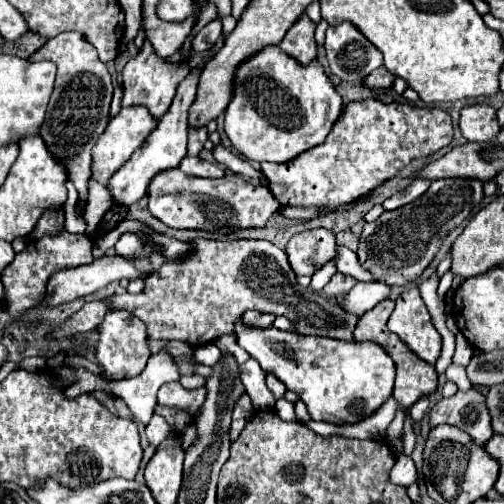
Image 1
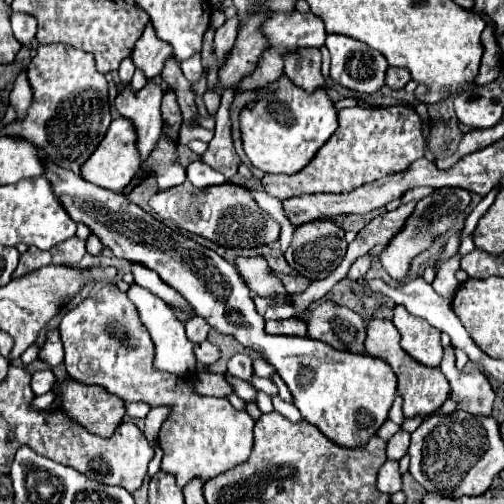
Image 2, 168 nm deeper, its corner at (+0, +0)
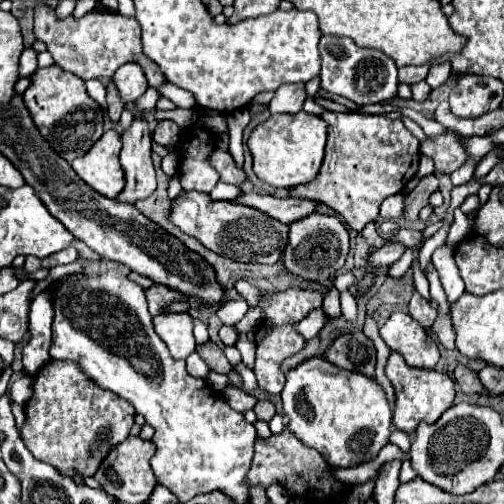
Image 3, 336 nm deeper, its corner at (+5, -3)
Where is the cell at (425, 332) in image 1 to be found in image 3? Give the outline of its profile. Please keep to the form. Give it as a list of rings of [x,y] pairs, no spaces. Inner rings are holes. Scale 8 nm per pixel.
[[[393,312],[379,332],[383,342],[391,350],[401,352],[409,366],[435,368],[439,360],[437,344],[431,334],[407,312]]]

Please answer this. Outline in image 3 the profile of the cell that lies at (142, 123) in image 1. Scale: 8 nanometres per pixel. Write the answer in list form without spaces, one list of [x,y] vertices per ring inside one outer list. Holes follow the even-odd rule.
[[[109,130],[97,140],[97,144],[93,144],[85,156],[73,160],[71,166],[79,178],[87,182],[95,192],[103,194],[105,198],[115,198],[125,184],[119,166],[119,152],[121,140],[115,130]]]

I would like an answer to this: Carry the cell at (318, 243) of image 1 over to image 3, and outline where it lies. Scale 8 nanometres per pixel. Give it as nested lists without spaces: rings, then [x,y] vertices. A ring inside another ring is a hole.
[[[311,212],[309,216],[289,224],[289,244],[285,248],[285,266],[291,274],[329,284],[329,278],[345,264],[349,254],[349,234],[337,216]]]

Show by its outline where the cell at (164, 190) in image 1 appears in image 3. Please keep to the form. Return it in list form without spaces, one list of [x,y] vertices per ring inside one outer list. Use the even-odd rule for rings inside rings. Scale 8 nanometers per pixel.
[[[181,192],[177,202],[173,202],[171,220],[185,234],[197,238],[205,248],[235,262],[275,264],[283,258],[287,246],[287,224],[241,204],[233,204],[227,200],[213,202],[207,194],[201,192]]]

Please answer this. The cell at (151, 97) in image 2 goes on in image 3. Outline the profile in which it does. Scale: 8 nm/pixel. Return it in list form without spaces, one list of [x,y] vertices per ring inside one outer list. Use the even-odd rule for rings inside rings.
[[[141,116],[123,132],[121,168],[125,174],[125,188],[117,194],[117,202],[135,204],[155,192],[157,180],[151,162],[151,132]]]

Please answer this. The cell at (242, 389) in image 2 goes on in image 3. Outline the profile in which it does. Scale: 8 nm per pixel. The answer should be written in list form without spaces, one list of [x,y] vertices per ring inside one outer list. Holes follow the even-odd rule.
[[[261,400],[261,402],[257,402],[257,406],[255,406],[255,414],[257,414],[259,420],[269,422],[269,420],[275,416],[275,404],[269,402],[269,400]]]

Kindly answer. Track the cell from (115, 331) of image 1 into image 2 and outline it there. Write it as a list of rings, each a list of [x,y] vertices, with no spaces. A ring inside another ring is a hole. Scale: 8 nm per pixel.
[[[114,283],[104,285],[94,297],[66,311],[58,331],[62,333],[66,351],[66,369],[76,381],[100,385],[124,401],[146,401],[152,407],[172,405],[172,413],[158,435],[158,445],[164,451],[160,469],[172,473],[180,487],[192,477],[208,481],[246,461],[252,449],[254,419],[234,409],[228,399],[192,393],[192,381],[188,377],[174,377],[154,369],[154,343],[148,329],[142,325],[134,303]]]

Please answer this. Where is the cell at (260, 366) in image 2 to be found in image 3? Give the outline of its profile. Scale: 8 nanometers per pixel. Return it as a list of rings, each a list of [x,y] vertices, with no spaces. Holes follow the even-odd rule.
[[[239,334],[239,340],[235,344],[243,356],[243,362],[251,368],[253,366],[253,360],[255,360],[255,344],[247,340],[247,334]]]

